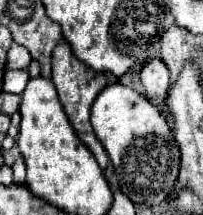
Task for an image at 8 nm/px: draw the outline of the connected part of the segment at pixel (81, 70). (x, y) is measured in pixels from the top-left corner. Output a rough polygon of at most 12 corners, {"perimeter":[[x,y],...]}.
{"perimeter":[[68,43],[52,51],[52,81],[74,131],[108,165],[90,125],[106,75],[80,63]]}

